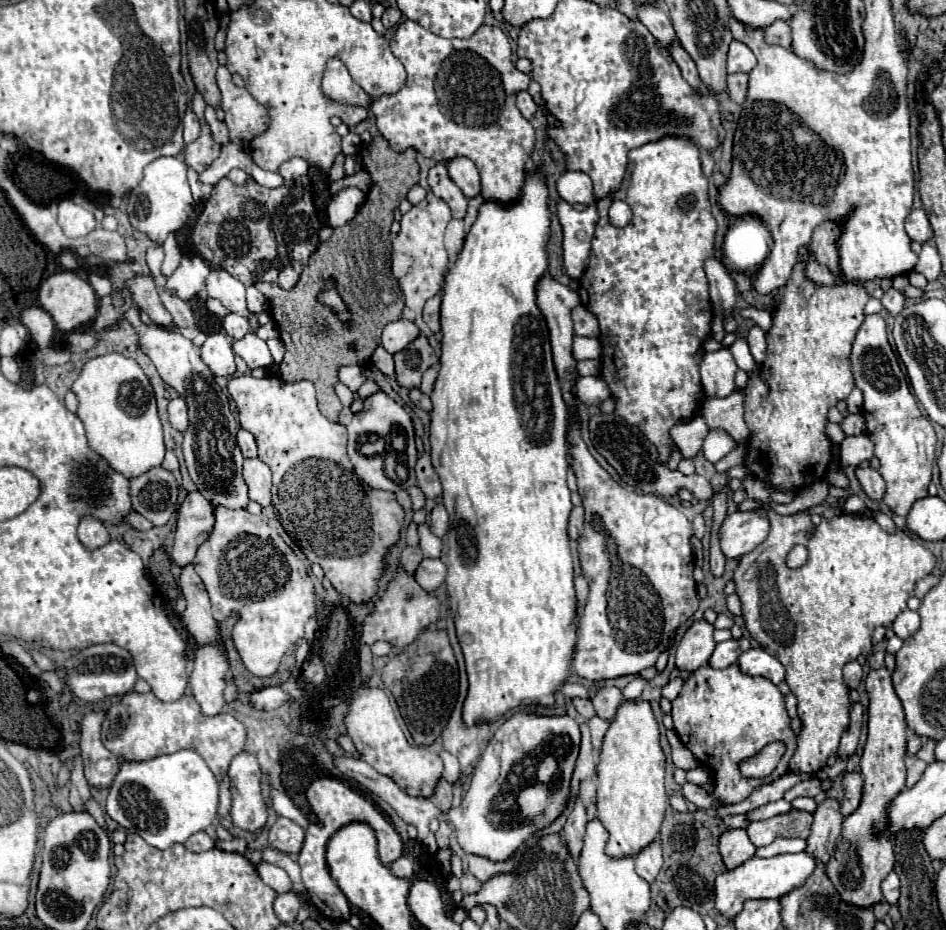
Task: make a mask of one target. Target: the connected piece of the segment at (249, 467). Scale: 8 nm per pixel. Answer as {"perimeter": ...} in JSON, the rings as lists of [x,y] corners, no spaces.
{"perimeter":[[[246,459],[244,461],[244,481],[248,485],[248,497],[262,507],[270,505],[270,469],[260,459]]]}

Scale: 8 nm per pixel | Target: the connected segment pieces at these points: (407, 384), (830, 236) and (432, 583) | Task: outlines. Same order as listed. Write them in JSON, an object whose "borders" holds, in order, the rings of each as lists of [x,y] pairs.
{"borders":[[[[420,335],[416,341],[412,341],[406,351],[396,353],[394,361],[396,361],[396,381],[404,389],[420,387],[422,373],[438,363],[426,335]]],[[[822,223],[814,231],[810,243],[810,251],[816,255],[816,259],[828,265],[832,271],[838,271],[838,249],[836,249],[838,235],[840,235],[840,227],[836,223]]],[[[422,559],[414,575],[422,587],[440,587],[446,577],[446,565],[442,559]]]]}

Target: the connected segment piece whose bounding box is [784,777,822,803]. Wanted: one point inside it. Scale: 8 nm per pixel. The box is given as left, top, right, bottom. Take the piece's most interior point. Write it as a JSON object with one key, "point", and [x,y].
{"point":[811,788]}

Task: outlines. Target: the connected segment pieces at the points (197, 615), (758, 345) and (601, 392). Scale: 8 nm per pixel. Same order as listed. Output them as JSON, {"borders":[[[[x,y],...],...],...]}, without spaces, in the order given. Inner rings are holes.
{"borders":[[[[186,565],[182,567],[182,575],[178,581],[184,599],[188,601],[188,607],[182,615],[188,631],[194,635],[194,639],[198,641],[198,645],[206,645],[214,639],[220,639],[218,633],[218,623],[212,617],[210,611],[210,599],[208,593],[204,589],[204,583],[200,581],[198,573],[194,571],[194,565]]],[[[752,325],[752,327],[750,327],[748,343],[750,343],[750,351],[752,351],[752,355],[762,355],[762,353],[764,353],[764,349],[766,349],[764,331],[762,331],[758,325]]],[[[578,377],[576,397],[580,397],[586,405],[600,405],[606,397],[610,397],[610,389],[602,377]]]]}

